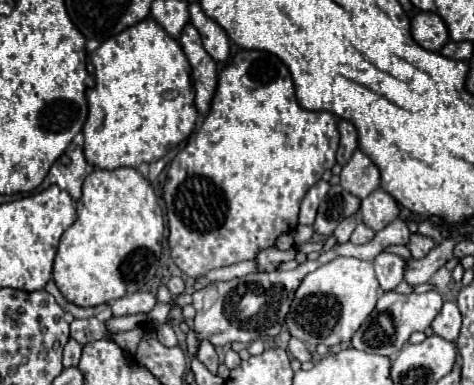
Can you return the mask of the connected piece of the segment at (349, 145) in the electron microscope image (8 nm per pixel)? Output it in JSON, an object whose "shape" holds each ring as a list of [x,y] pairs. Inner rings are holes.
{"shape":[[[340,121],[338,131],[340,131],[340,147],[336,153],[336,161],[340,165],[346,165],[346,159],[350,159],[350,155],[354,155],[354,151],[358,149],[358,131],[350,121]]]}

